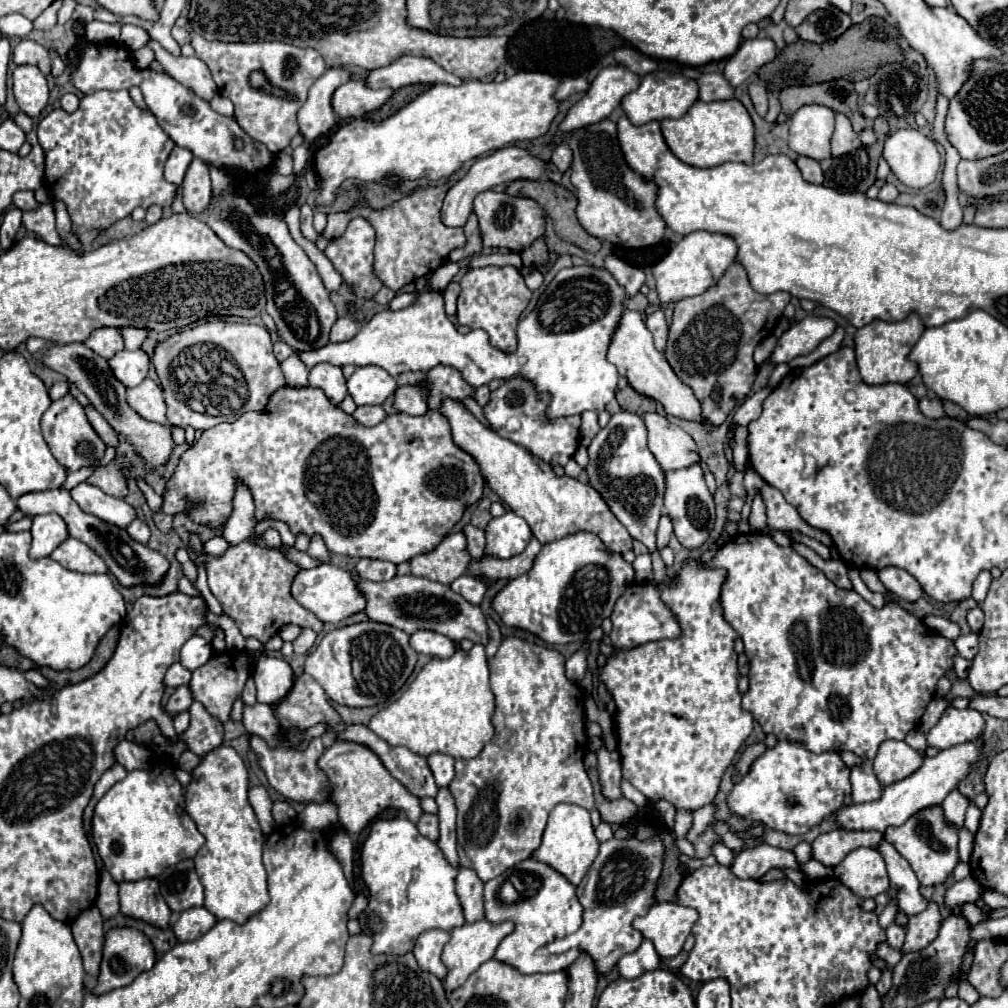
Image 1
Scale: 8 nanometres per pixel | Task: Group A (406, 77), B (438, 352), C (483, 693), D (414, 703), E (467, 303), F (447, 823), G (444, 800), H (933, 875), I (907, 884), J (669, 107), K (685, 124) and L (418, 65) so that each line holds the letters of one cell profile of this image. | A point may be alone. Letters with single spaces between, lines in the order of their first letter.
A L
B
C D
E
F G
H
I
J
K

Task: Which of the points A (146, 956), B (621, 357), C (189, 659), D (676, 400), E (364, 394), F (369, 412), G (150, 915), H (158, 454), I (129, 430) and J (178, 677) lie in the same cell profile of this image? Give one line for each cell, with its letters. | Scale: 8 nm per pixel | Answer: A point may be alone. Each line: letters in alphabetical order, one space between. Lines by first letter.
A
B D
C
E
F
G
H I
J

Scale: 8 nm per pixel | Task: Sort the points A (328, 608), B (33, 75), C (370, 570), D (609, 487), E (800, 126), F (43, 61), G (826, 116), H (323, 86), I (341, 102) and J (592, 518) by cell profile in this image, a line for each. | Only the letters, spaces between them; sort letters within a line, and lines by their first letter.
A
B
C
D
E G
F
H
I
J

